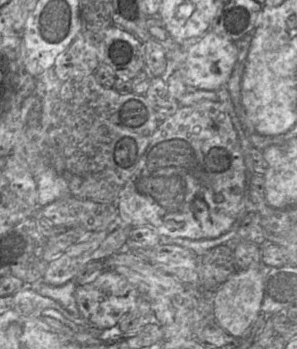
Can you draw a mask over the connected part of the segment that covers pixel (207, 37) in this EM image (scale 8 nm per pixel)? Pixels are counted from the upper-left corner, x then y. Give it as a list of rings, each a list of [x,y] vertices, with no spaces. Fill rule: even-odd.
[[[210,29],[182,49],[184,60],[177,72],[189,89],[218,91],[227,85],[238,59],[234,42]]]

